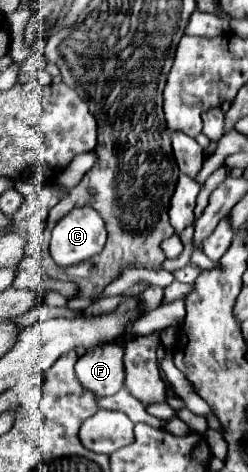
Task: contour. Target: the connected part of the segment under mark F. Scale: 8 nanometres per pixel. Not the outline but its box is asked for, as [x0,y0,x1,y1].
[74,343,124,399]

